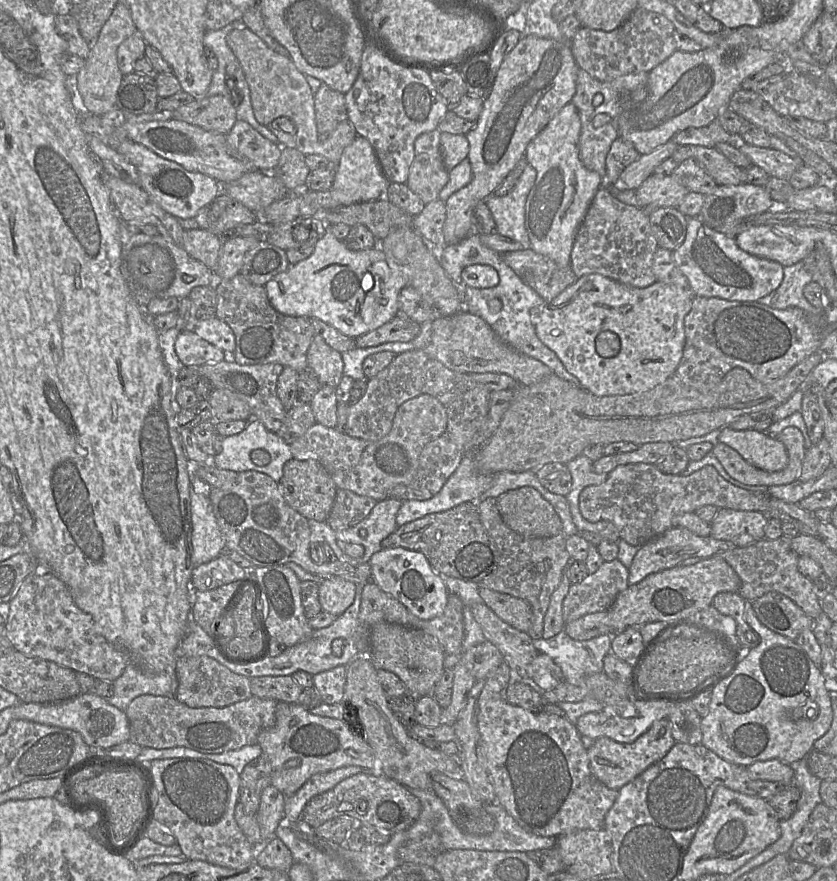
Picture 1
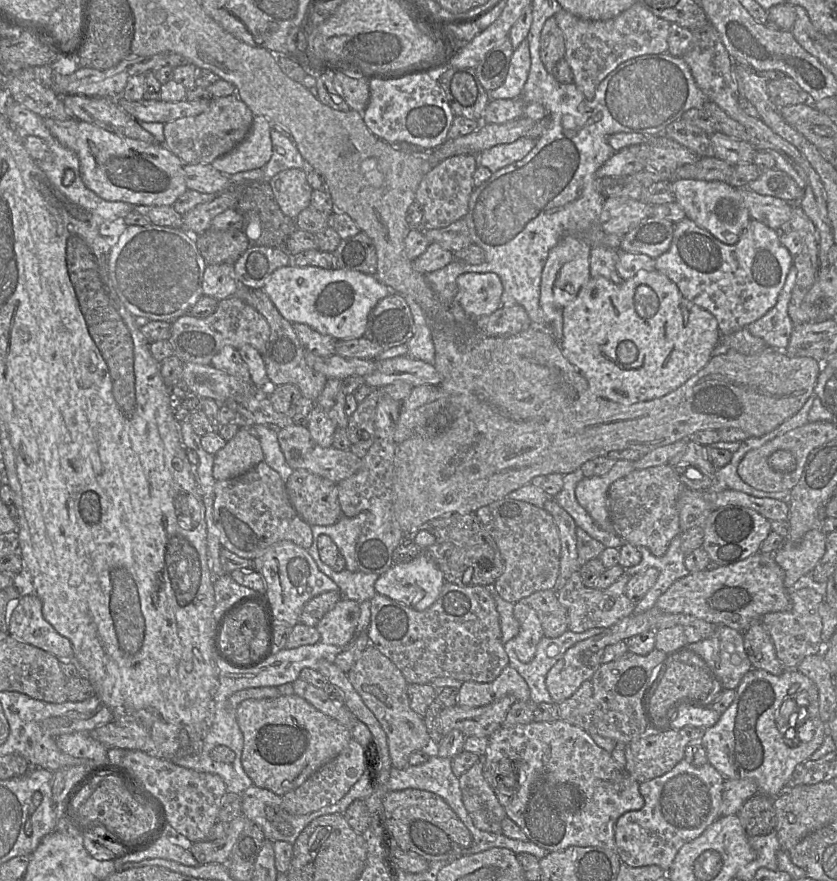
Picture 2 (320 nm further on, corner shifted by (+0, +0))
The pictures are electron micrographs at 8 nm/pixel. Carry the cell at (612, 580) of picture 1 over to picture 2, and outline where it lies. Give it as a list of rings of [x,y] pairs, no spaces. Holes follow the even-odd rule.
[[[580,570],[572,573],[567,583],[556,592],[560,604],[567,610],[568,630],[582,633],[592,628],[609,628],[631,615],[636,604],[631,602],[625,594],[629,579],[630,575],[624,572],[611,586],[600,590],[596,587],[584,586]]]

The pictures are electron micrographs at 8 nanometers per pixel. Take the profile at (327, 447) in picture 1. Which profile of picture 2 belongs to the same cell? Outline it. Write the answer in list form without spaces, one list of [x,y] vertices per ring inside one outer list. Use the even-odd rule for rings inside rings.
[[[289,424],[277,432],[280,449],[287,464],[293,469],[305,469],[338,483],[353,475],[361,466],[361,458],[349,450],[339,450],[332,446],[321,447],[311,437],[306,426]]]

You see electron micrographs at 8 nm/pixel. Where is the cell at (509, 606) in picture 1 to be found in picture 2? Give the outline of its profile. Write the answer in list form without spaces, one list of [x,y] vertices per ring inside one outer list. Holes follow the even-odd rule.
[[[541,590],[522,598],[514,604],[513,614],[521,624],[531,610],[537,613],[544,636],[557,638],[568,630],[567,610],[554,590]]]

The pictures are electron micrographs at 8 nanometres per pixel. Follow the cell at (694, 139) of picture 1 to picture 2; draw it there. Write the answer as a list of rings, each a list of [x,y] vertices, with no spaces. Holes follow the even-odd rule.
[[[630,146],[614,153],[597,171],[597,180],[610,177],[623,177],[644,170],[645,165],[636,155],[640,146]]]

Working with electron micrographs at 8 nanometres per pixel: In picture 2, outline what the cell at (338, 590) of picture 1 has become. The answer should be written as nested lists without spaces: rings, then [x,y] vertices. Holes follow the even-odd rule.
[[[341,598],[319,621],[320,641],[345,648],[357,634],[359,603]]]

